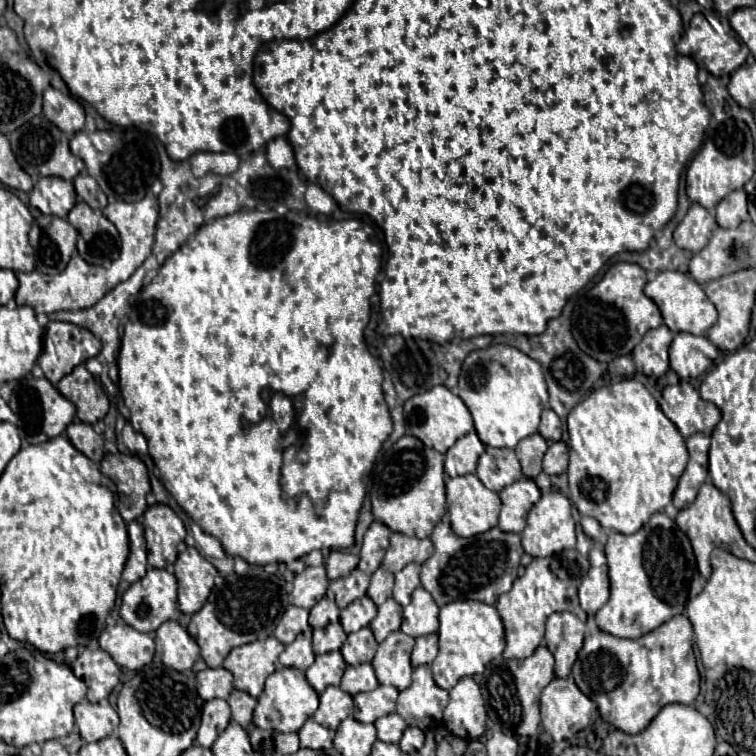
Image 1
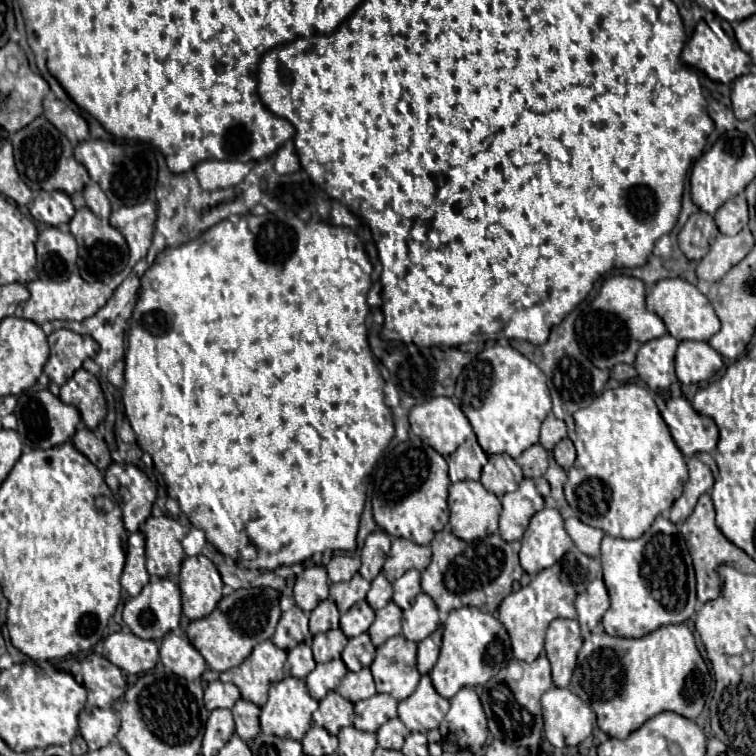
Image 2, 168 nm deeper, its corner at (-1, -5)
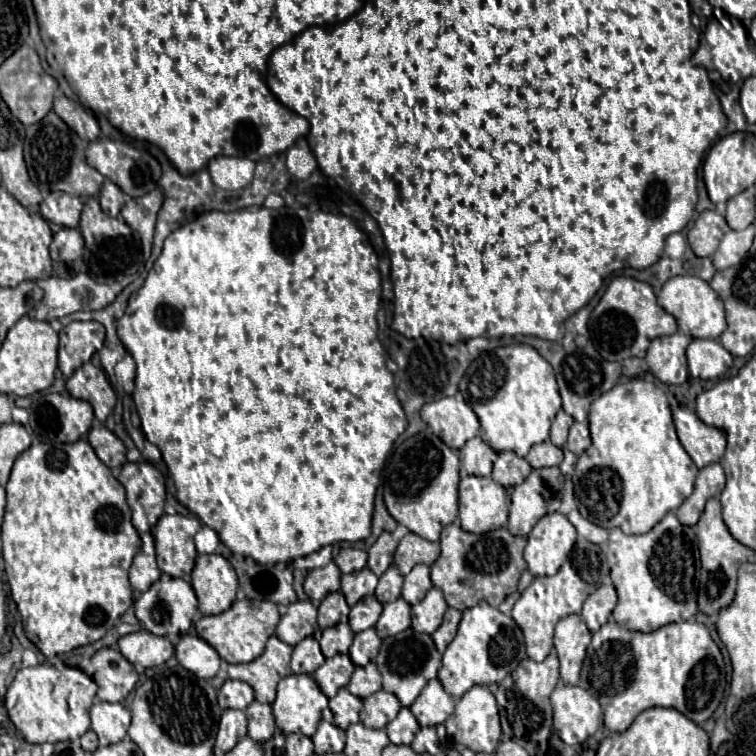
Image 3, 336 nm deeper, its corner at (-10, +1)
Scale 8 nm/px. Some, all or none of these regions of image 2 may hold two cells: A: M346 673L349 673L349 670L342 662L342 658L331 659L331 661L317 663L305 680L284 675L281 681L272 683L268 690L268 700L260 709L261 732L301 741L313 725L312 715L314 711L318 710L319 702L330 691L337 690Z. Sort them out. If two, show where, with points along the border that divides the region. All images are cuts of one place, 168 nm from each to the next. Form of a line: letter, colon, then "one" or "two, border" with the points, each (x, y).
A: two, border (305, 680), (307, 691), (319, 701)

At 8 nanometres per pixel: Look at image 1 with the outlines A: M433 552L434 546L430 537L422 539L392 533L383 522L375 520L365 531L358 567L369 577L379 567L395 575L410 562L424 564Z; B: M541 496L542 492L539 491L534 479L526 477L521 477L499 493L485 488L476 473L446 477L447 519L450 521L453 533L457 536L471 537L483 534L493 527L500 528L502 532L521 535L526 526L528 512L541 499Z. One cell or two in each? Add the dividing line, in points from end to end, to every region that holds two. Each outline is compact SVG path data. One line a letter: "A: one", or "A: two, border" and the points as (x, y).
A: two, border (392, 533), (381, 560), (381, 566)
B: two, border (498, 493), (501, 507), (496, 520), (497, 526)

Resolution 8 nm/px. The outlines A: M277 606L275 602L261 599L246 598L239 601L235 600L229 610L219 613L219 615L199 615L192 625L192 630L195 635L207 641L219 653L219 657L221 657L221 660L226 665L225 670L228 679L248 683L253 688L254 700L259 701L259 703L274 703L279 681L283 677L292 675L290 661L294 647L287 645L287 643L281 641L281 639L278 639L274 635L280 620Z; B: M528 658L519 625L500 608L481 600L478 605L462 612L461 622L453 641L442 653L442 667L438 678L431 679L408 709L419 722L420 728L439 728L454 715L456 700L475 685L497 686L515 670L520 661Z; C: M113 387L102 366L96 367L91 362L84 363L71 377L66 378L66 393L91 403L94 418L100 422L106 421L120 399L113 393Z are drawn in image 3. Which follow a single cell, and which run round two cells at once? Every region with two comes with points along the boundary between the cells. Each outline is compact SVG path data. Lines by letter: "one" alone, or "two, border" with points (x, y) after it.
A: two, border (273, 633), (258, 656), (248, 662), (228, 663), (226, 665)
B: two, border (438, 678), (442, 687), (455, 700)
C: one

